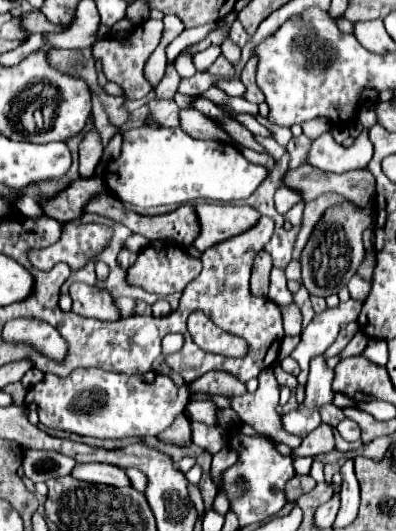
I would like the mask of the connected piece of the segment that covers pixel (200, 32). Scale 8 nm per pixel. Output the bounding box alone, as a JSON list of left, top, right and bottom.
[167,22,219,61]

